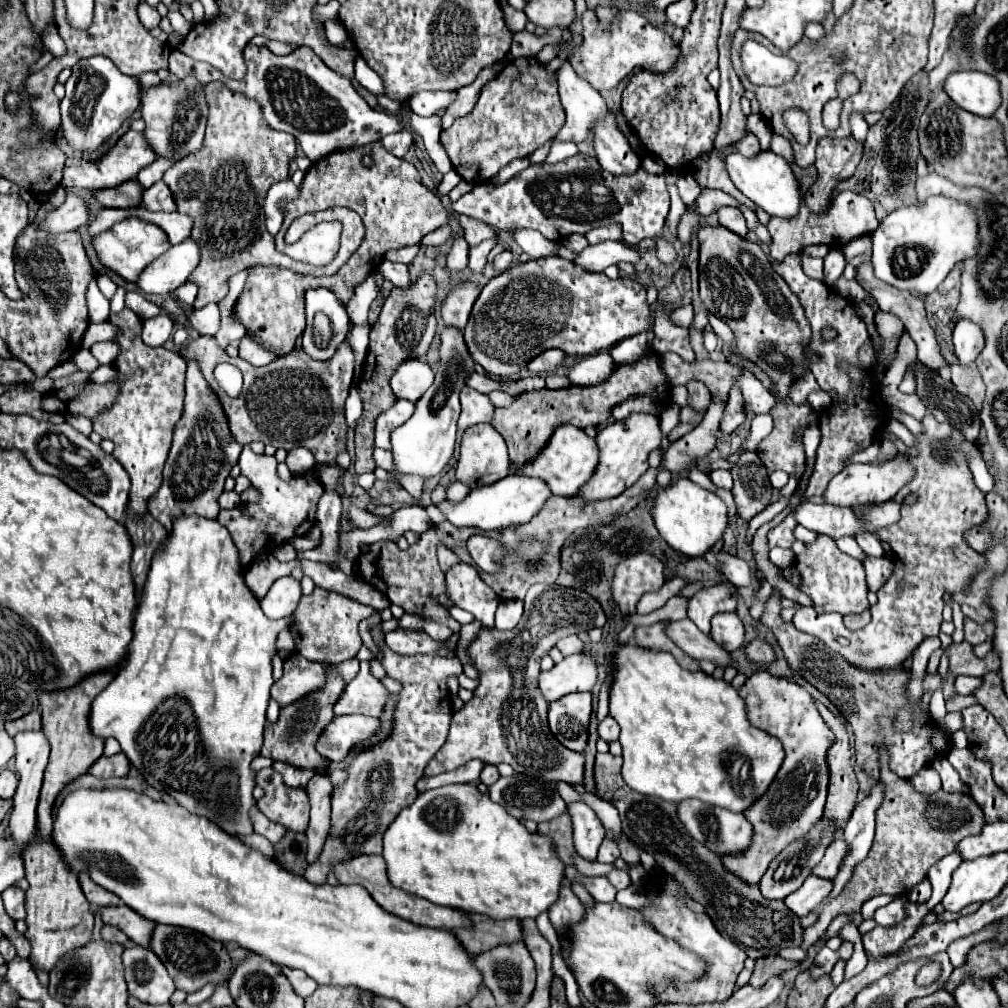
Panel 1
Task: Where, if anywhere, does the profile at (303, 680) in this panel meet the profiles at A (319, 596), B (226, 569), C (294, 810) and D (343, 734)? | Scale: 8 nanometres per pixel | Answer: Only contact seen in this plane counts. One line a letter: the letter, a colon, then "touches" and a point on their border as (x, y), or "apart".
A: touches (306, 658)
B: touches (270, 689)
C: apart
D: apart

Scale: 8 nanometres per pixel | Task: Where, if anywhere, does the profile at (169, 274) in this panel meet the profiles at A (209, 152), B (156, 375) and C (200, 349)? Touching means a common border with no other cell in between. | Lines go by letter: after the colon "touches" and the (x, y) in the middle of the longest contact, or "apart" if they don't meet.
A: touches (200, 255)
B: apart
C: apart

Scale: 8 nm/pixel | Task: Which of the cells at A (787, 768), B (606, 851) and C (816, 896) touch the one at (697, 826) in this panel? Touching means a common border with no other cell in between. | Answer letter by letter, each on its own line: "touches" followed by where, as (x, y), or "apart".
A: touches (752, 838)
B: apart
C: apart

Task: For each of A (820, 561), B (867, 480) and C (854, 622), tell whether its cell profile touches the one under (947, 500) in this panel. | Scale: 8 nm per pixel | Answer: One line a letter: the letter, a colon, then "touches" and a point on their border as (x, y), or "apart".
A: touches (827, 612)
B: touches (911, 479)
C: touches (857, 629)

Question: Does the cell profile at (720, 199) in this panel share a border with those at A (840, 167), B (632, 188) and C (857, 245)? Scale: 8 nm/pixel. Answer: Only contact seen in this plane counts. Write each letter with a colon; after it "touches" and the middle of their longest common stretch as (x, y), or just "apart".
A: apart
B: apart
C: apart

